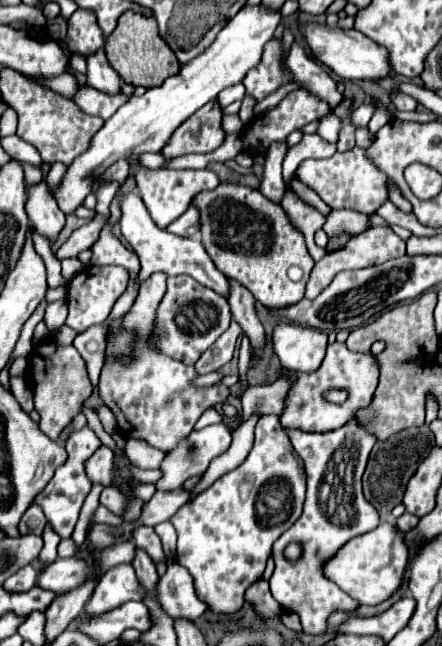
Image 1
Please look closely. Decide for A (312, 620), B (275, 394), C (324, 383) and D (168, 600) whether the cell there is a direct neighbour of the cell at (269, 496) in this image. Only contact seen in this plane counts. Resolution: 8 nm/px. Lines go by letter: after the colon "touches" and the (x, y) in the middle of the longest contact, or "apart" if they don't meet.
A: touches (306, 487)
B: touches (271, 413)
C: touches (280, 423)
D: touches (193, 583)

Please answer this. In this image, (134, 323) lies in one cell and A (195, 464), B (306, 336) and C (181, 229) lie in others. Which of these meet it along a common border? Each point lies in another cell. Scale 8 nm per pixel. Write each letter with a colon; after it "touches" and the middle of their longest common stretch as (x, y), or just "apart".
A: touches (179, 440)
B: apart
C: apart

